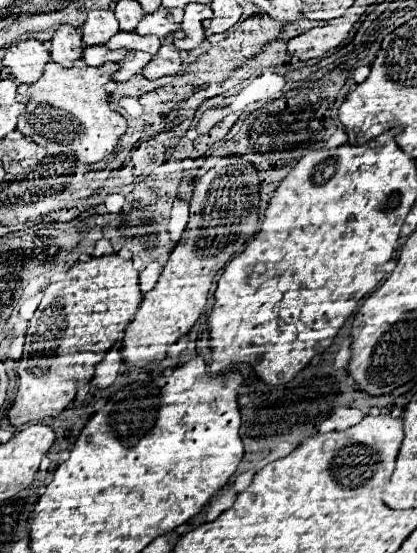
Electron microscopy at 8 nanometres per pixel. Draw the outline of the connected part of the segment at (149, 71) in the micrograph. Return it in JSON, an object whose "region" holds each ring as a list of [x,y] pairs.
{"region":[[[165,41],[161,45],[161,49],[157,51],[157,55],[149,61],[149,65],[143,69],[143,75],[149,81],[161,79],[165,75],[175,75],[181,71],[181,57],[179,57],[179,49],[173,45],[173,41]]]}

